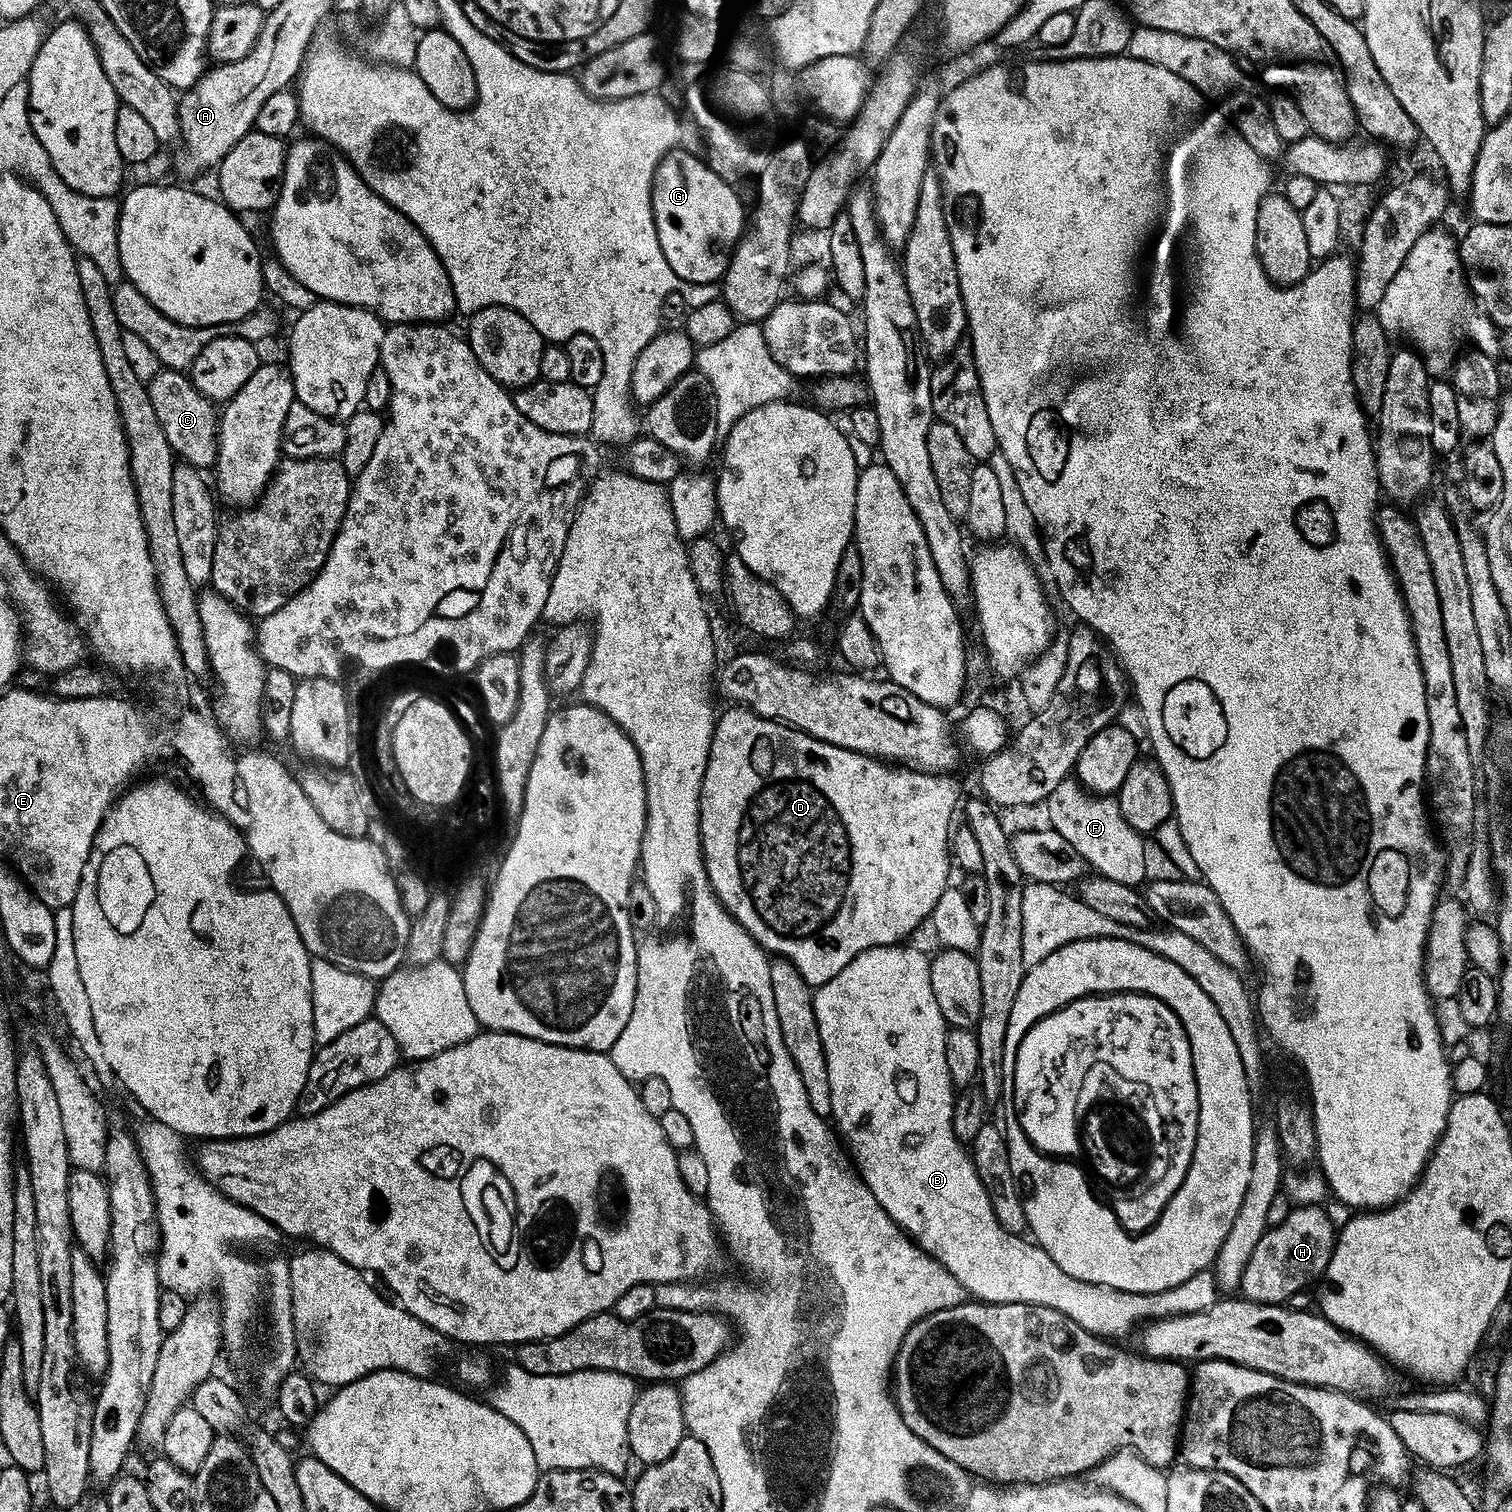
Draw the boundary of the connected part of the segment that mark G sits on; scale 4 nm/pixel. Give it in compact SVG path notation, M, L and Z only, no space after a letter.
M673 150L666 153L656 167L652 183L652 213L658 230L658 242L670 270L674 270L677 281L685 284L715 284L723 277L732 260L732 252L744 234L746 227L746 205L741 202L735 187L722 179L699 155Z

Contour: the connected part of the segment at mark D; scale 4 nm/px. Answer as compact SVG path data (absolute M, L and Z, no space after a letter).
M732 706L729 709L729 712L719 713L706 762L706 774L700 787L700 849L704 851L704 869L722 907L755 938L765 952L789 960L800 971L806 983L817 989L830 982L838 970L850 966L858 954L871 948L907 941L904 939L923 920L925 923L931 917L935 903L950 884L948 823L955 812L957 815L956 799L960 796L960 788L954 777L946 776L950 774L923 771L915 766L897 766L892 762L883 764L880 761L883 759L875 755L851 752L827 744L787 724L781 724L779 720L767 720L750 708Z

